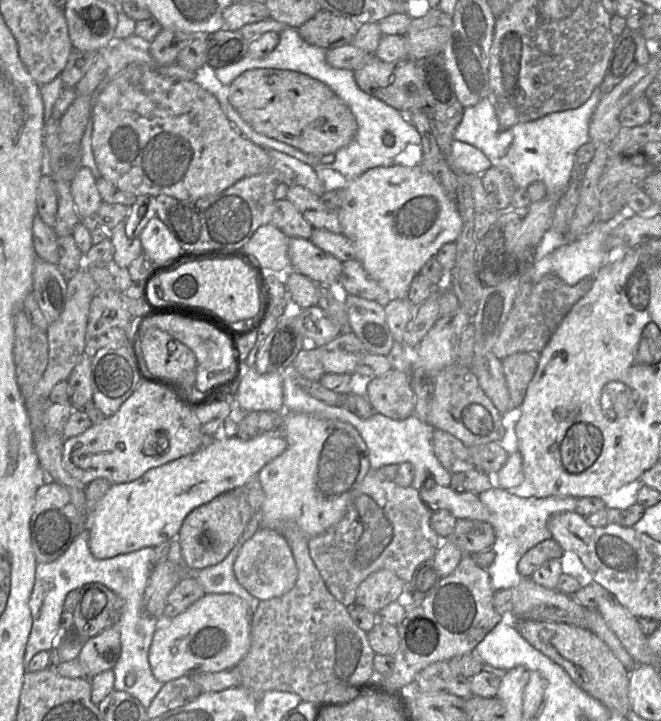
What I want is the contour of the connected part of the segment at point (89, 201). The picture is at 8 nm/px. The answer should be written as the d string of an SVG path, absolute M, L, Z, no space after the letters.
M82 167L70 182L70 190L80 218L98 212L102 199L96 185L96 178L90 169Z

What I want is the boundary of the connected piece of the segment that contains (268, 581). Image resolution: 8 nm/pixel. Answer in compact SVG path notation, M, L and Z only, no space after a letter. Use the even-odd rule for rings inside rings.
M259 528L243 544L233 564L233 571L237 581L259 600L286 594L298 577L298 568L288 542L281 534L267 528Z

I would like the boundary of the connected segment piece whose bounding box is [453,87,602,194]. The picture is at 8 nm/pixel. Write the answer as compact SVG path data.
M597 87L590 98L577 109L556 112L531 122L519 123L509 129L500 127L494 107L488 98L484 98L474 106L466 107L461 122L454 131L454 140L470 144L481 150L490 160L492 166L503 168L512 177L517 188L527 188L535 181L542 182L547 194L562 194L567 188L577 150L589 142L589 123L602 94Z

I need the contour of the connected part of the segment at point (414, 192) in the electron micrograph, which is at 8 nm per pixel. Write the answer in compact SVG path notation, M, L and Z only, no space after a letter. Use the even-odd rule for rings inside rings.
M421 165L372 168L350 179L343 190L344 201L338 209L341 234L353 243L356 260L362 264L368 276L386 290L391 300L407 298L413 277L442 246L455 242L462 230L462 218L456 202L445 193L437 179Z

